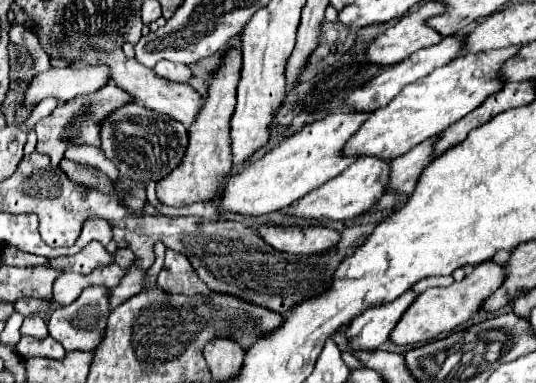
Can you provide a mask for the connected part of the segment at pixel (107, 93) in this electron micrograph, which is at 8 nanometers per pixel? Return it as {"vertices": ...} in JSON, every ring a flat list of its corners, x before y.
{"vertices":[[106,83,106,87,100,87,98,91,94,91,90,95,80,95,80,97,74,97,66,103,60,103,52,115,48,115,46,119,36,123,36,127,34,127,36,135,38,135,36,151,50,155,52,167,59,167,66,149,72,143,68,133,70,133,74,123,96,123,96,143,94,145,100,147,100,123,102,123,102,119,106,119,106,115,110,115,110,111,116,111,118,107,122,107,122,103,130,103,130,101,134,101,132,95,126,95,126,91,122,91,120,87,116,87,112,83]]}

